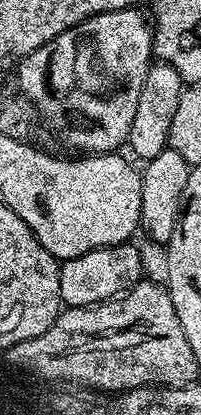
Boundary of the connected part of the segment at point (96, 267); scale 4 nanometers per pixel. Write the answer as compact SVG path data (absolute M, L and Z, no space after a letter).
M126 241L118 243L115 247L100 247L74 259L64 260L59 267L62 304L66 308L96 307L128 292L133 284L142 278L141 251L137 247L132 247L133 245L132 242Z

